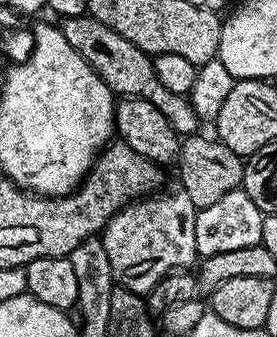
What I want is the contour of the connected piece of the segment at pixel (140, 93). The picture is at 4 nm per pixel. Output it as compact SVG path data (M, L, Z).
M90 16L64 18L61 22L61 29L65 40L69 40L69 44L73 44L73 48L77 48L77 52L81 52L81 56L94 68L97 76L101 76L101 80L105 80L105 84L111 89L112 94L119 98L149 100L149 104L153 104L153 108L157 108L157 112L161 112L161 116L165 116L165 120L169 120L175 133L180 136L190 136L200 129L201 121L191 106L190 97L177 92L169 92L169 88L165 88L165 84L161 84L161 80L157 80L152 55L137 48L137 44L129 44L129 40L125 40L125 36L113 32L113 28L101 24L96 18Z

